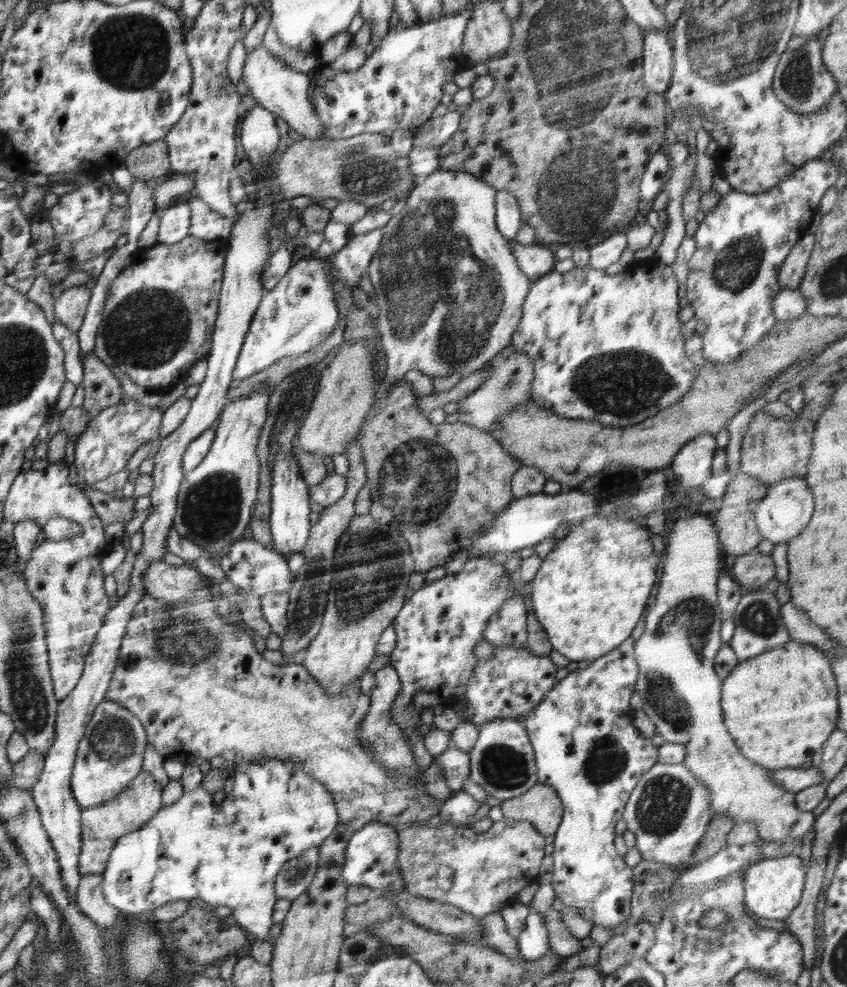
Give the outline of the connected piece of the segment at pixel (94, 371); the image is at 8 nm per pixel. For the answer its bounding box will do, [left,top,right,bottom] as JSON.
[81,352,122,413]

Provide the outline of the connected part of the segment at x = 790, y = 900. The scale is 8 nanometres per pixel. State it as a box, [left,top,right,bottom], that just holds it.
[745,854,807,919]

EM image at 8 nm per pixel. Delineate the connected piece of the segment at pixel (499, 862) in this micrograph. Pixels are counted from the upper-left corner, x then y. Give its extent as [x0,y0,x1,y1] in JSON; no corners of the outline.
[396,817,546,917]

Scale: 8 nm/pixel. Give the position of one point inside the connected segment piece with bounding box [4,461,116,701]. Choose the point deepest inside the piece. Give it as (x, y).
(64, 576)

